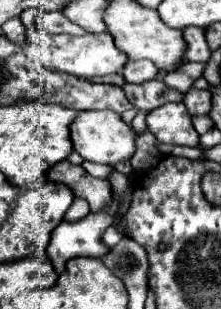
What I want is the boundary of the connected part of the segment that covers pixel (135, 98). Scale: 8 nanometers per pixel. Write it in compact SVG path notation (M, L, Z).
M159 78L147 80L147 84L129 84L129 82L125 82L123 90L127 94L127 100L143 112L149 112L151 108L157 108L159 104L181 102L183 100L181 92L177 92L173 88L167 88Z

